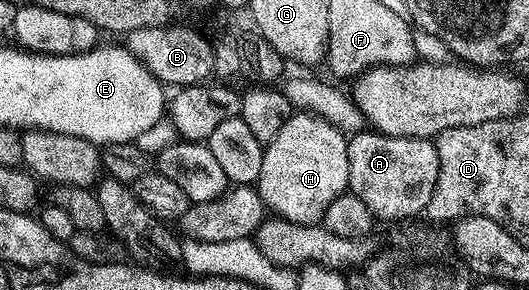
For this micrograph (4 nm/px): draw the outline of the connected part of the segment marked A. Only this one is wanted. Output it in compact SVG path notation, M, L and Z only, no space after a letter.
M372 129L358 130L350 134L348 140L348 190L355 197L359 197L359 201L363 201L367 209L371 209L374 220L409 221L420 216L431 201L431 193L435 193L439 177L436 142L433 139L382 135Z

